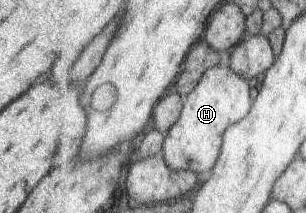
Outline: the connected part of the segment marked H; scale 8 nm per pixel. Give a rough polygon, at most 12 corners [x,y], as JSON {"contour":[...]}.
{"contour":[[211,68],[187,95],[164,152],[176,171],[213,172],[253,81]]}

